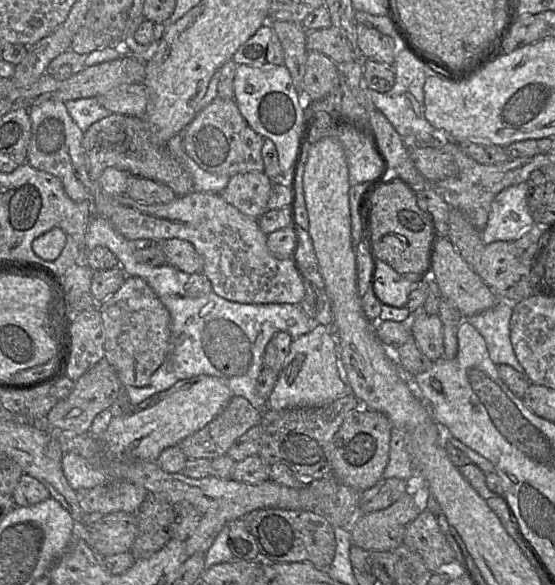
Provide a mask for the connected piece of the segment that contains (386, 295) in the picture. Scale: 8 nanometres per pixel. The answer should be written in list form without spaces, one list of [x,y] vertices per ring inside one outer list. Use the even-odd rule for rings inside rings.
[[[377,260],[372,283],[374,294],[382,304],[396,307],[396,299],[403,291],[409,294],[414,284],[419,282],[417,274],[399,274],[387,263]]]

